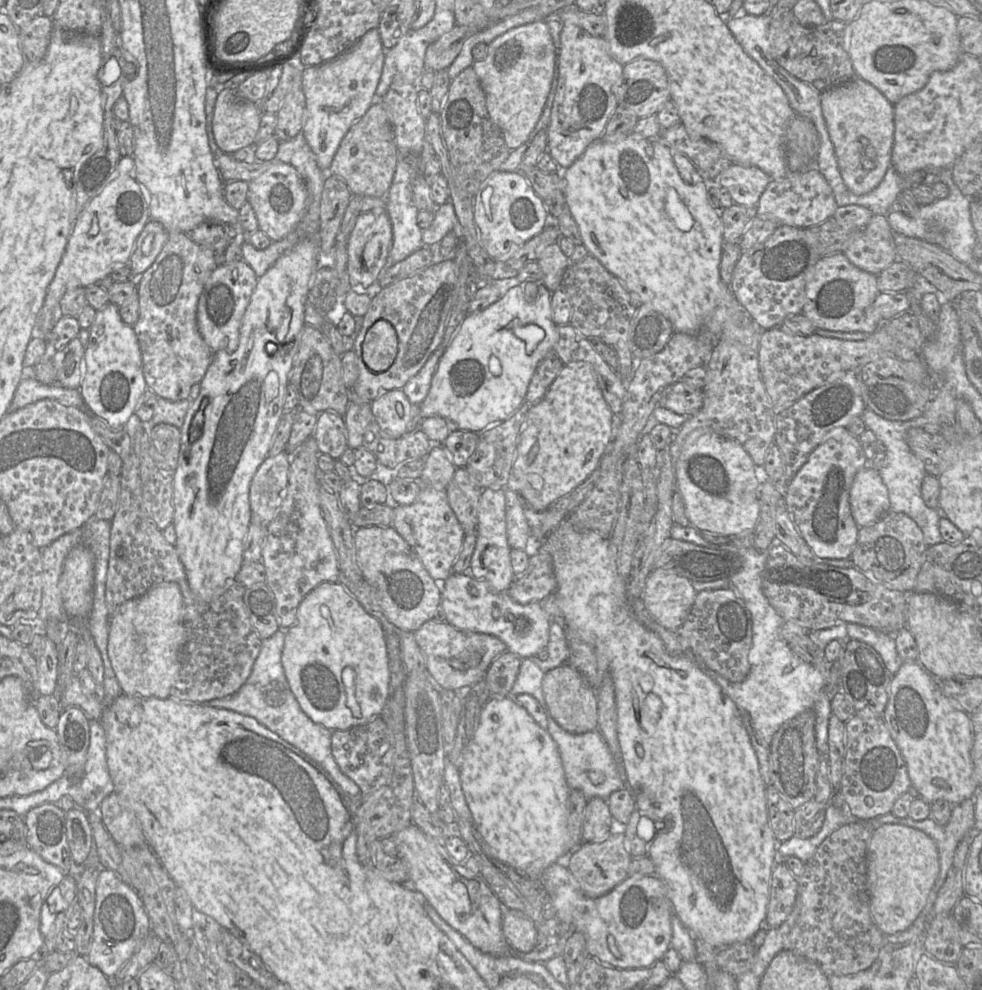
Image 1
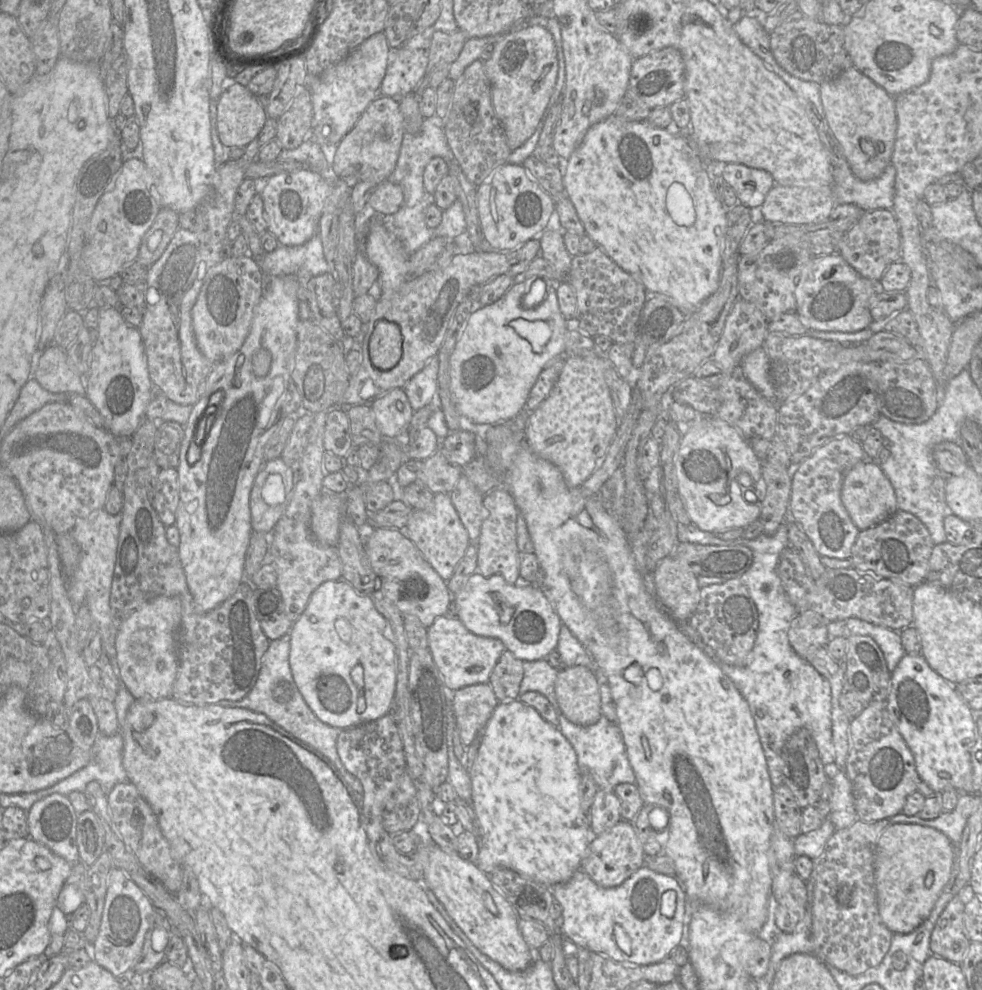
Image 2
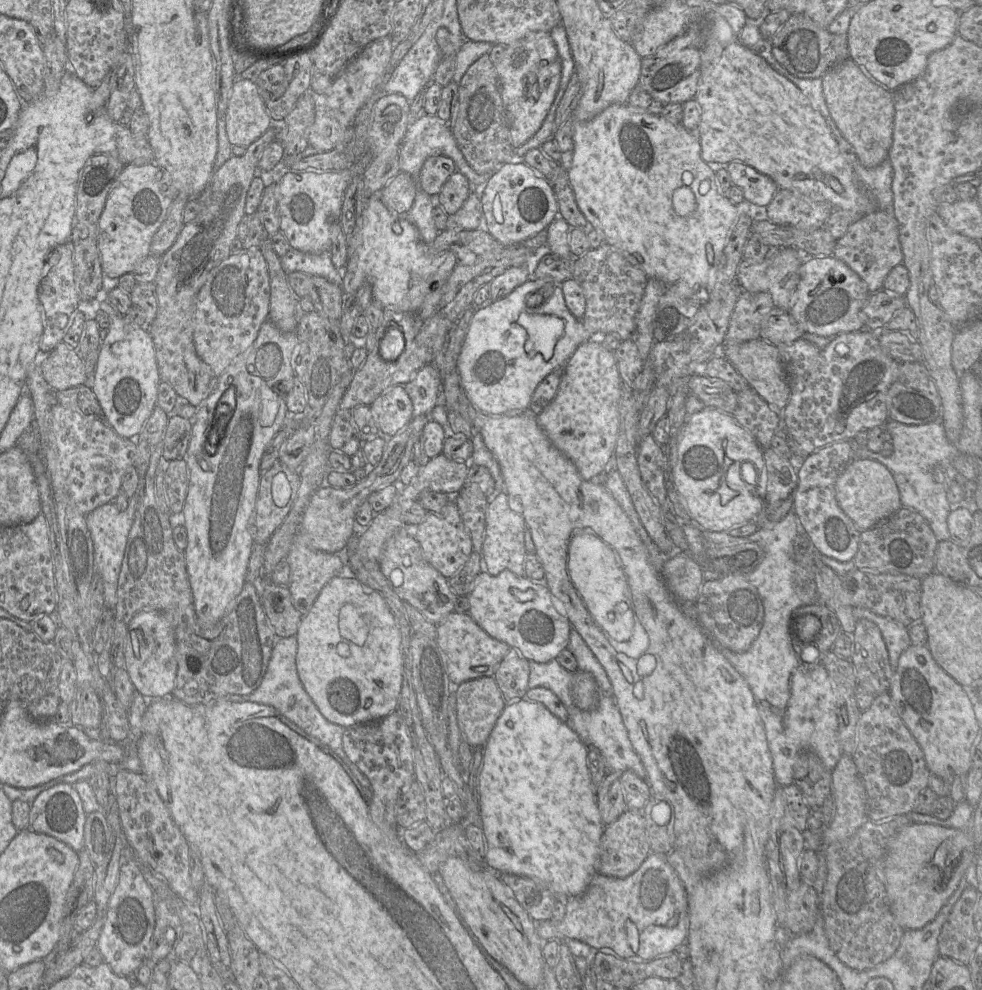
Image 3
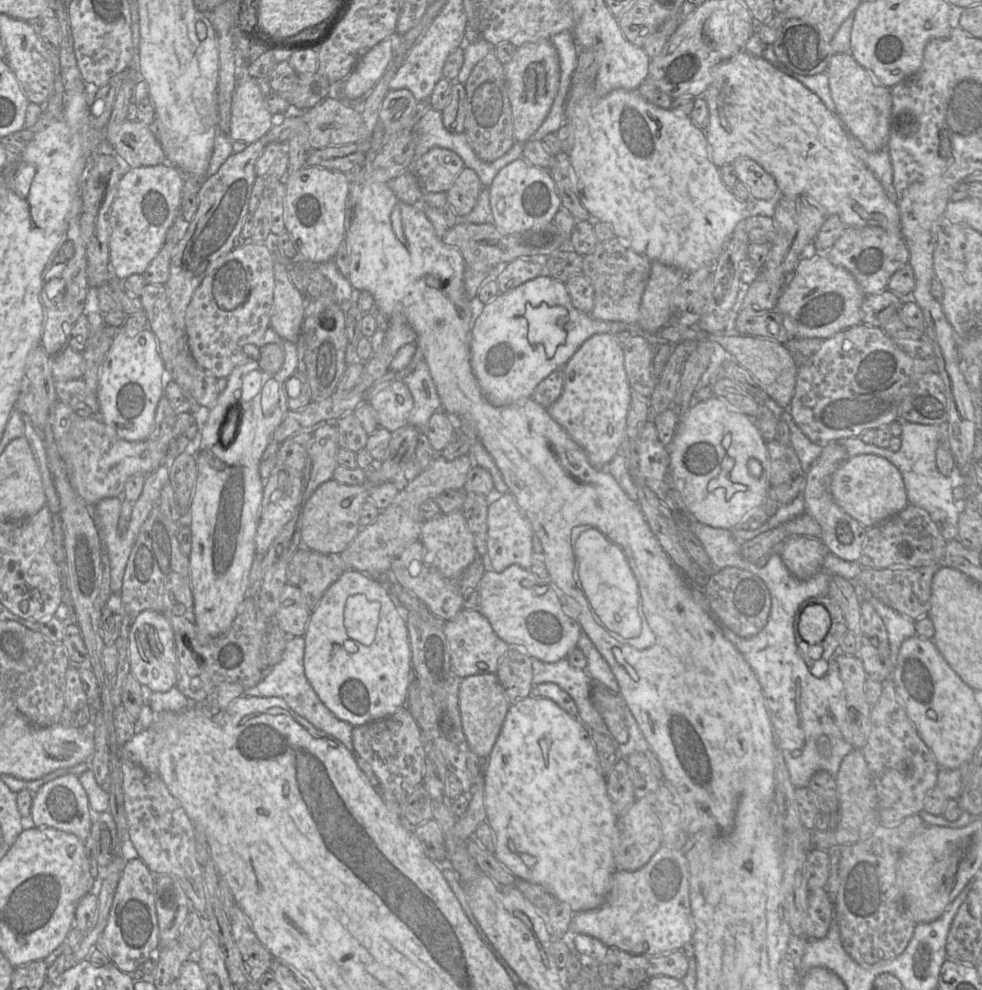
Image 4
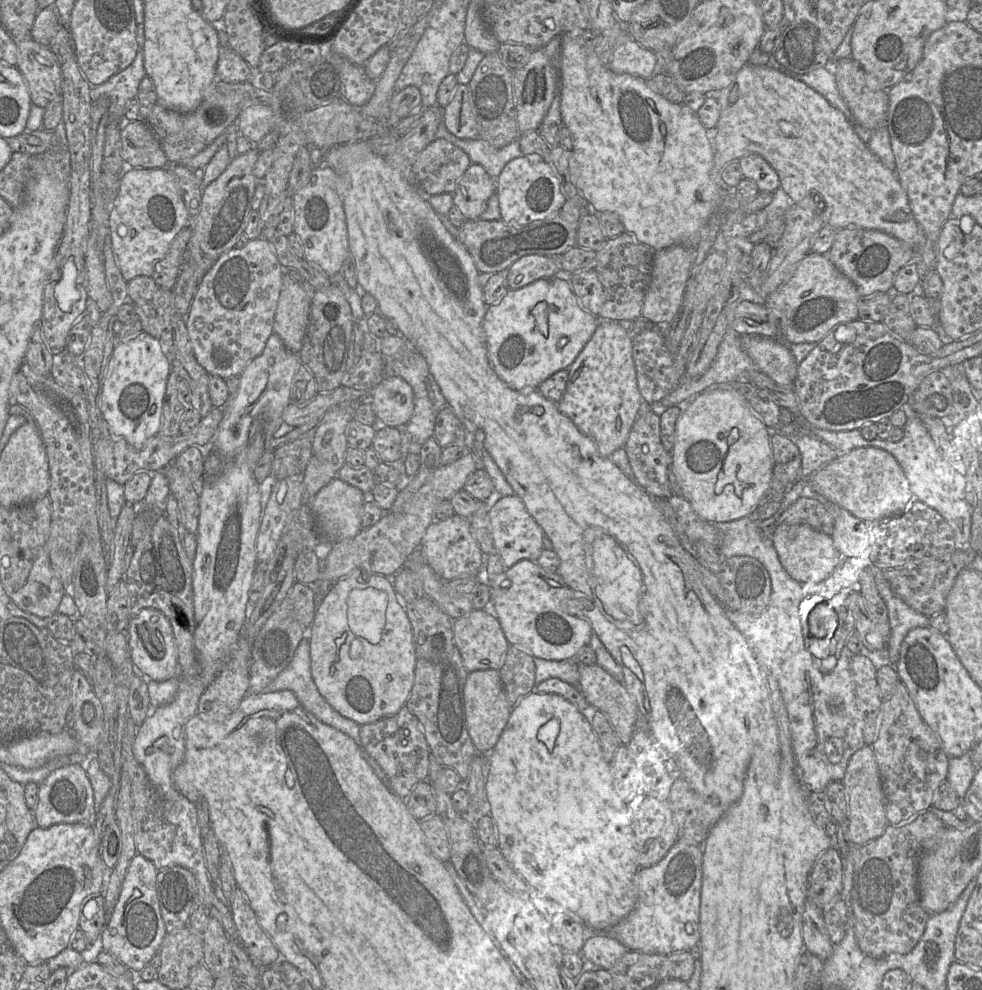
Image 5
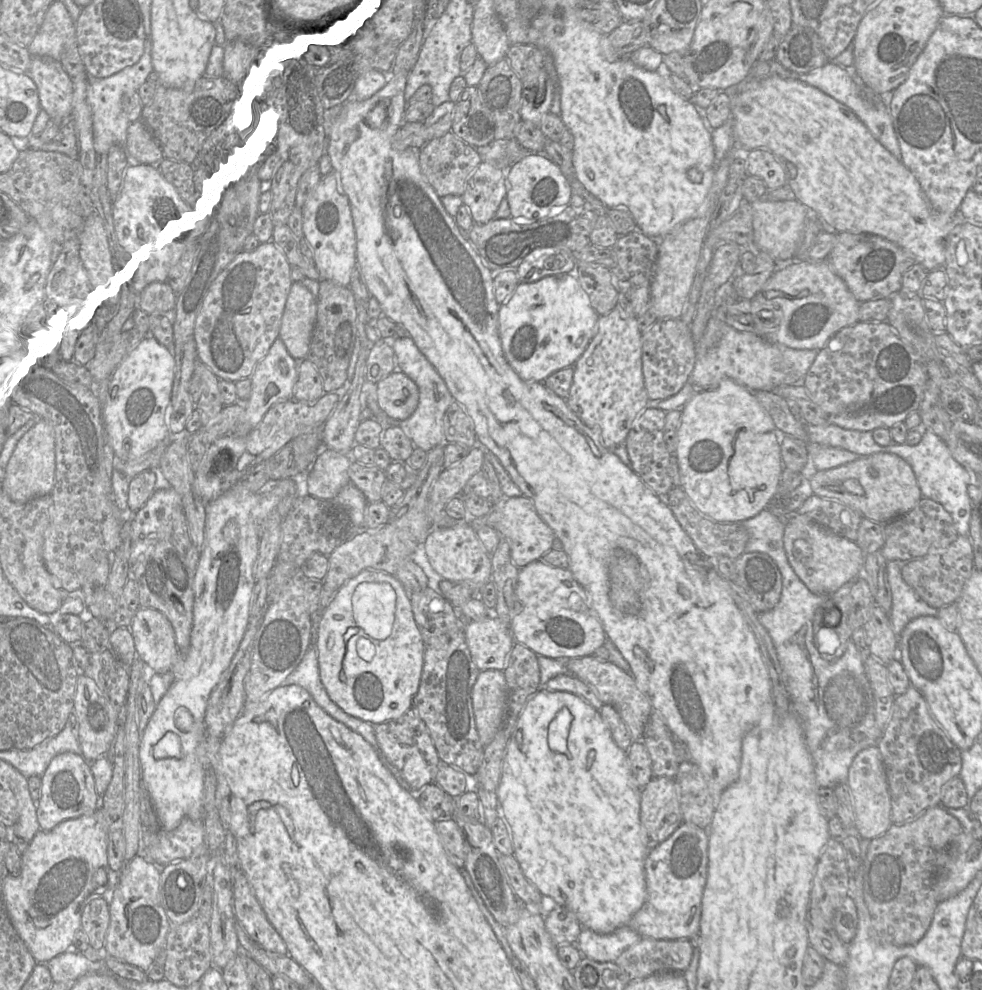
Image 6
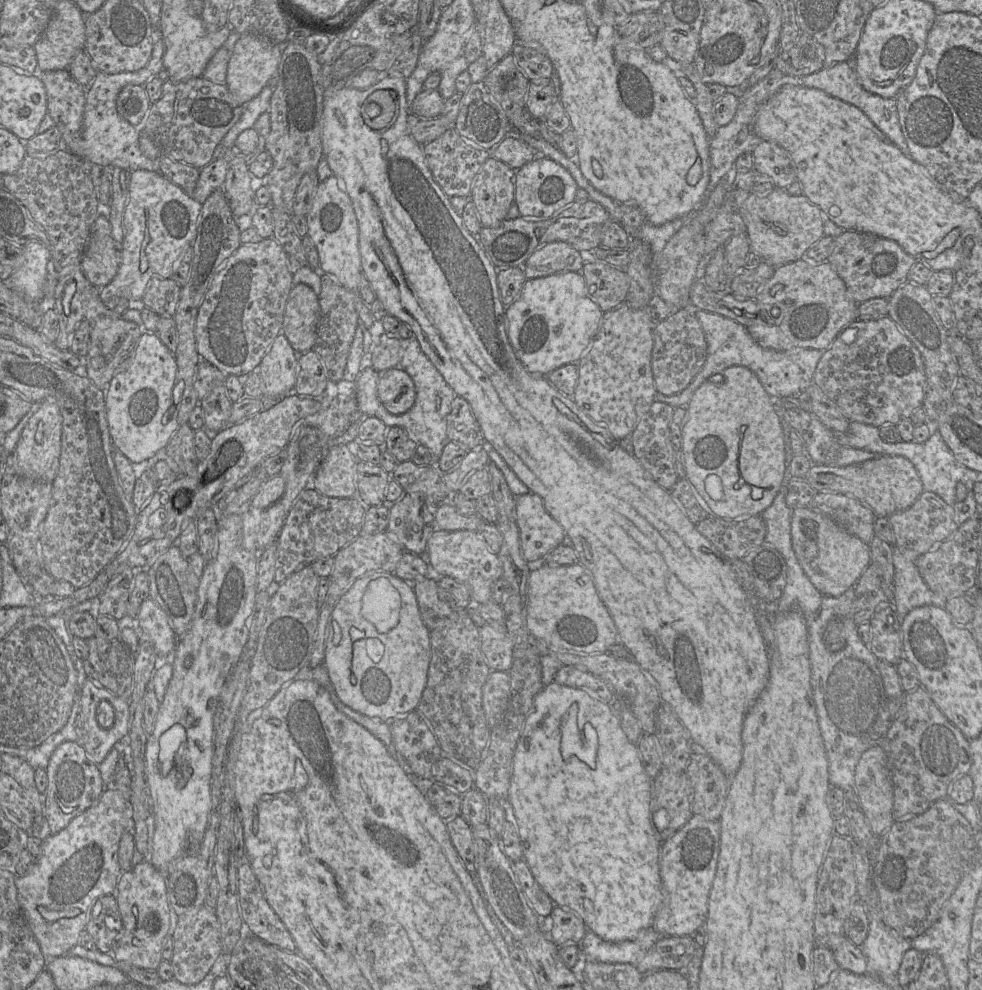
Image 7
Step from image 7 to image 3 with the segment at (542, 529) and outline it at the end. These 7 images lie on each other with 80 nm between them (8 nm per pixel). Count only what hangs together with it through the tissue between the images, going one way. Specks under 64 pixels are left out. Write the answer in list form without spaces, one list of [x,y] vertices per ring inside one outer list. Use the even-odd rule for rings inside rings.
[[[504,490],[497,492],[488,502],[485,537],[481,550],[481,571],[490,575],[497,575],[507,569],[517,576],[524,576],[524,560],[527,554],[524,534],[527,526],[520,511],[511,508],[510,498]]]

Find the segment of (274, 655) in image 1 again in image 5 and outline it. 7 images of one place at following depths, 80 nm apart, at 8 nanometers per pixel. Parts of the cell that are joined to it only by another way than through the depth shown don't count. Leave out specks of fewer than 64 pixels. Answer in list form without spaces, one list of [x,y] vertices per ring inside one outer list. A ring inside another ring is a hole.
[[[304,637],[300,641],[291,661],[286,666],[286,668],[275,677],[275,679],[265,688],[263,692],[273,692],[280,690],[291,691],[296,696],[301,706],[320,722],[346,734],[355,742],[360,743],[361,726],[336,711],[322,696],[315,684],[311,672],[310,645],[307,637]]]

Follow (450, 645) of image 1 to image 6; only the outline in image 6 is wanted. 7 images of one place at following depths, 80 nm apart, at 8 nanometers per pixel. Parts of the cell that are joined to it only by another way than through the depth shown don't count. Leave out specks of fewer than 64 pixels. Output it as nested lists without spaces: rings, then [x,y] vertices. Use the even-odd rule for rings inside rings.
[[[495,615],[465,622],[464,632],[471,657],[480,671],[505,669],[515,641],[504,621]]]

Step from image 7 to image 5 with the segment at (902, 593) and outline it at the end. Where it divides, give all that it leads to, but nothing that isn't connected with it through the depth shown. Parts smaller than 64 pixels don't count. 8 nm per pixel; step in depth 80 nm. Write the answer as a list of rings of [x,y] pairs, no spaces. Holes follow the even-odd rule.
[[[869,565],[869,568],[865,570],[871,570],[875,574],[878,591],[888,609],[890,622],[889,658],[890,663],[896,666],[903,640],[907,634],[912,629],[929,626],[929,617],[912,609],[892,592],[889,582],[883,575],[883,570],[873,565]]]

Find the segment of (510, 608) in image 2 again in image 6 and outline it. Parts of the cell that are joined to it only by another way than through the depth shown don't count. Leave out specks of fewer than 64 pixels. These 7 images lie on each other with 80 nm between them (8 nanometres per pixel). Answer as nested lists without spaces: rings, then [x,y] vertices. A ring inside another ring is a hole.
[[[542,560],[528,563],[519,568],[516,595],[520,602],[519,612],[513,616],[509,625],[515,643],[527,646],[537,655],[562,661],[591,656],[603,646],[606,634],[602,624],[592,606],[587,606],[587,593],[568,568],[553,567]]]

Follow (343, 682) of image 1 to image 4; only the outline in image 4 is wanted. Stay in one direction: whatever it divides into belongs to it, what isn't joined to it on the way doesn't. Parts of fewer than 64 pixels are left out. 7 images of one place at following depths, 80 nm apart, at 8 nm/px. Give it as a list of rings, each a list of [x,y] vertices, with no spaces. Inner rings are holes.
[[[354,569],[344,571],[339,578],[327,588],[316,608],[311,612],[304,634],[304,669],[306,677],[324,705],[337,718],[349,723],[353,727],[386,718],[395,713],[399,708],[405,706],[411,682],[411,648],[405,616],[396,608],[386,587],[379,581],[378,577],[379,576],[371,576]]]

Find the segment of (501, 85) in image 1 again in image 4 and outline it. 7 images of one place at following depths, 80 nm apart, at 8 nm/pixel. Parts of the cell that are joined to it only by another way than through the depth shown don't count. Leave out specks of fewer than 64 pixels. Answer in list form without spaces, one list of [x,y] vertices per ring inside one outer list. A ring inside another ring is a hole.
[[[550,39],[525,43],[517,47],[513,59],[504,64],[504,70],[515,141],[525,143],[542,125],[557,96],[560,80],[559,56]]]

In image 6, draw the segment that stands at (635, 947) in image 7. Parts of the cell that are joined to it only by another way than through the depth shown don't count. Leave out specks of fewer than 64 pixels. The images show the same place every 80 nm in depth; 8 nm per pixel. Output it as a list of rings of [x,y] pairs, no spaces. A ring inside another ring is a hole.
[[[629,926],[600,934],[583,927],[576,942],[583,957],[598,962],[614,962],[626,949],[643,937]]]

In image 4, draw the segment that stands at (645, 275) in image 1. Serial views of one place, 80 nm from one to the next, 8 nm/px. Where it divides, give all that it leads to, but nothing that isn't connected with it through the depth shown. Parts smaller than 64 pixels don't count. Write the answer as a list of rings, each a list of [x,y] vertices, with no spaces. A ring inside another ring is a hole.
[[[577,84],[570,88],[565,103],[565,122],[573,127],[573,148],[569,153],[570,165],[577,177],[577,194],[583,206],[599,220],[612,224],[615,236],[623,239],[634,251],[645,254],[651,261],[659,261],[685,274],[701,267],[714,265],[735,226],[749,217],[748,203],[737,199],[720,178],[719,168],[712,162],[705,130],[697,128],[690,117],[678,116],[670,109],[663,109],[646,101],[636,90],[616,89],[601,97],[595,93],[594,84]]]

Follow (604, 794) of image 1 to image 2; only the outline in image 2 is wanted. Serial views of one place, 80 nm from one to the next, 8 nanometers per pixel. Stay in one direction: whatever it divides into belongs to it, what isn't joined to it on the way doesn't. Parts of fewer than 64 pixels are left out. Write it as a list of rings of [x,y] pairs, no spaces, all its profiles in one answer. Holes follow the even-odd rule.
[[[560,713],[558,728],[575,750],[582,774],[589,774],[597,784],[598,789],[612,791],[620,783],[636,784],[636,778],[617,723],[601,716],[596,723],[581,726],[570,722]]]

